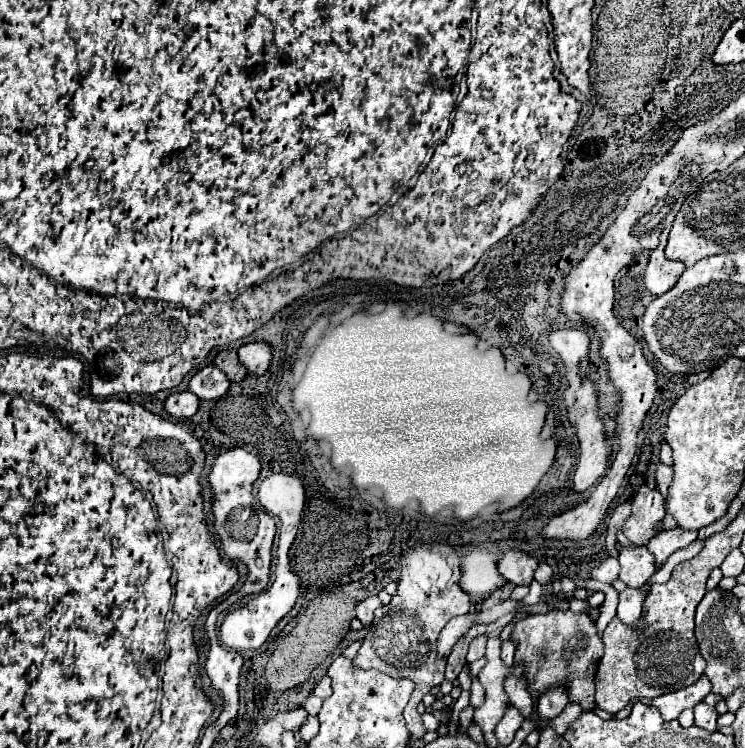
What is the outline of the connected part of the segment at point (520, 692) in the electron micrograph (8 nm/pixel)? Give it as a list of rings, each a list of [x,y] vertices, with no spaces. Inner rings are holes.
[[[506,680],[506,692],[510,696],[512,706],[516,706],[520,710],[520,714],[528,720],[534,714],[534,702],[530,700],[530,694],[526,692],[526,688],[522,688],[522,684],[518,684],[518,680]]]

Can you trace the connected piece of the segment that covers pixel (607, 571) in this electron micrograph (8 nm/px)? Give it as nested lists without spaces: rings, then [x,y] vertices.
[[[606,558],[606,560],[602,560],[602,564],[598,568],[592,570],[592,578],[612,584],[614,580],[618,580],[618,572],[620,572],[620,564],[616,562],[616,558]]]

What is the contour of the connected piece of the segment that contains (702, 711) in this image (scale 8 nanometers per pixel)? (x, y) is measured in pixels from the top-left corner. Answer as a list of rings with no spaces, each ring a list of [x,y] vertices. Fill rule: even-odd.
[[[698,704],[694,708],[694,720],[696,720],[696,726],[698,728],[704,728],[708,732],[716,732],[718,726],[716,726],[716,718],[718,718],[718,712],[716,708],[708,706],[708,704]]]

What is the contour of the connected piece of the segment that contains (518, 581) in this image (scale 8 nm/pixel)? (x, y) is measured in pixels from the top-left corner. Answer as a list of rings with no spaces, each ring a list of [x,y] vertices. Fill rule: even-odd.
[[[518,550],[506,552],[498,564],[500,574],[516,586],[530,586],[534,582],[536,568],[538,568],[538,560]]]

